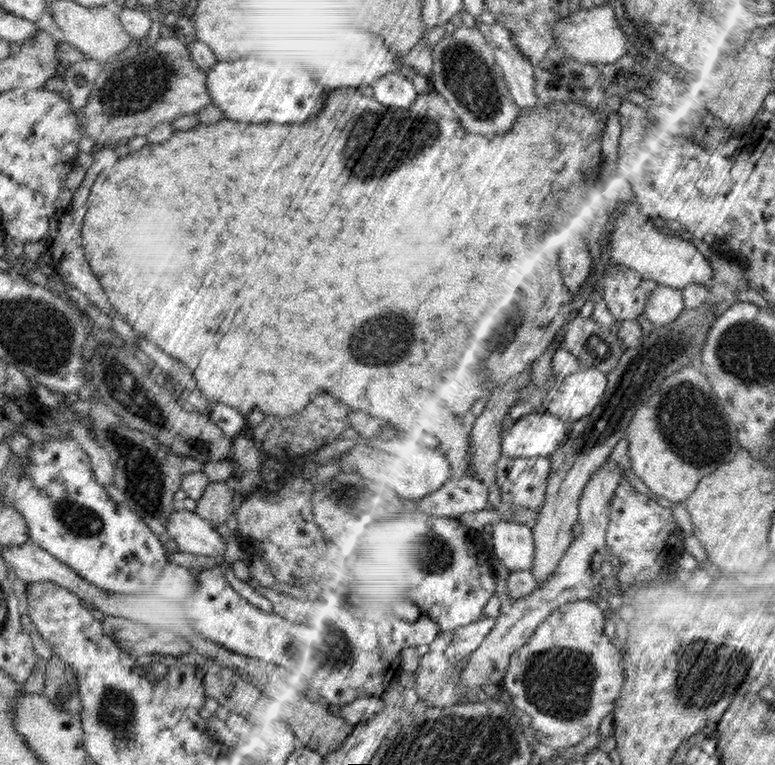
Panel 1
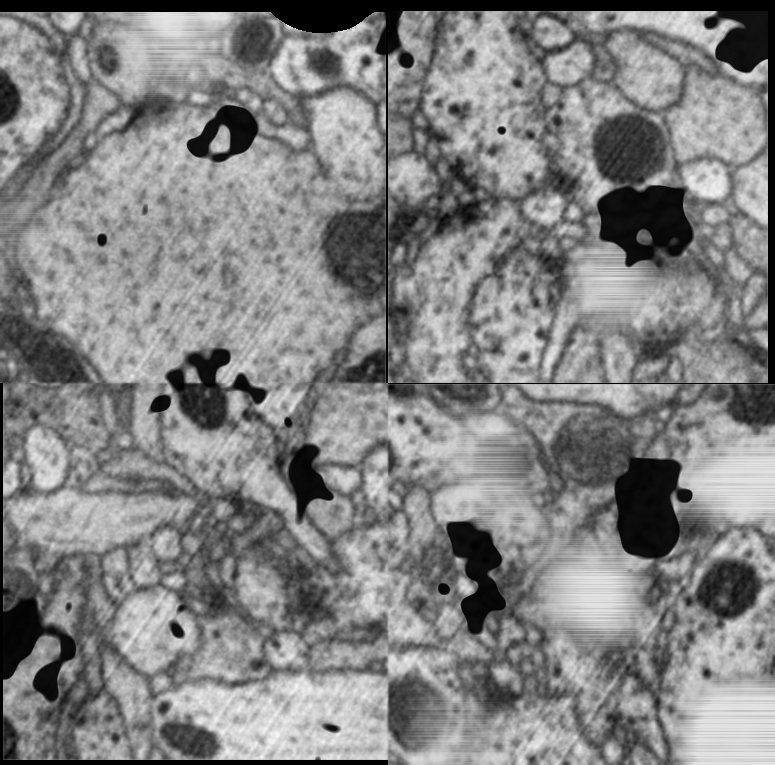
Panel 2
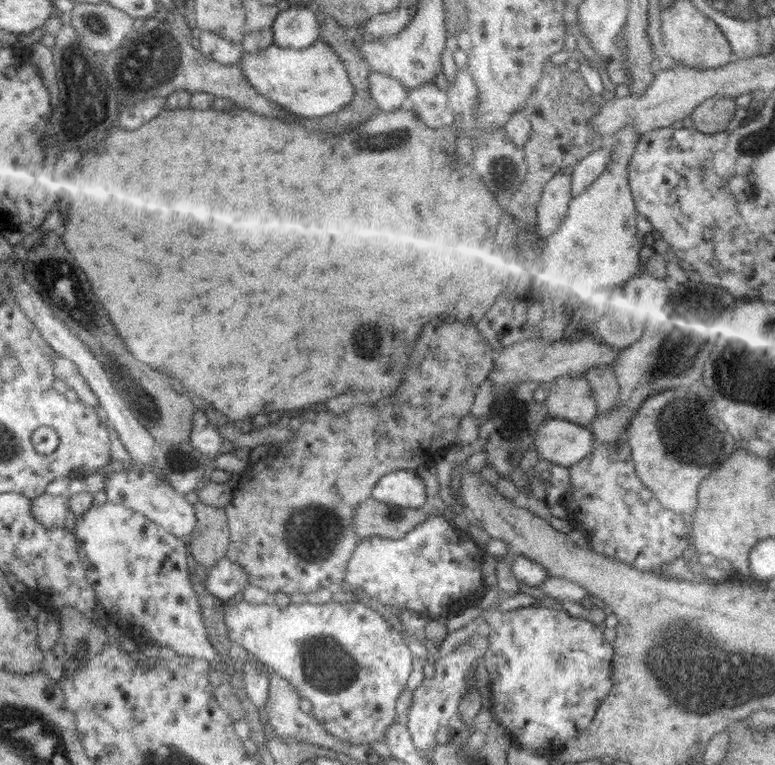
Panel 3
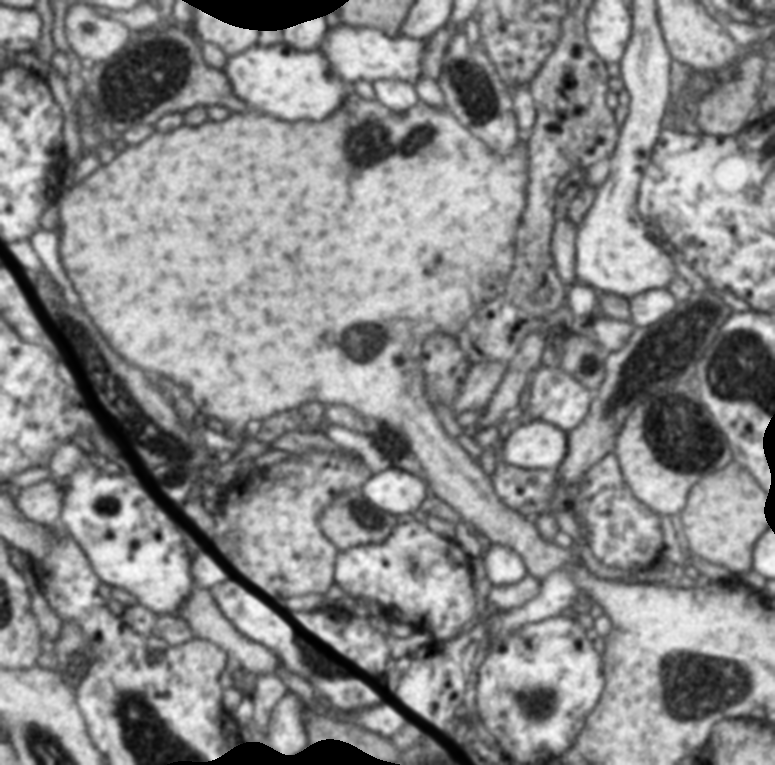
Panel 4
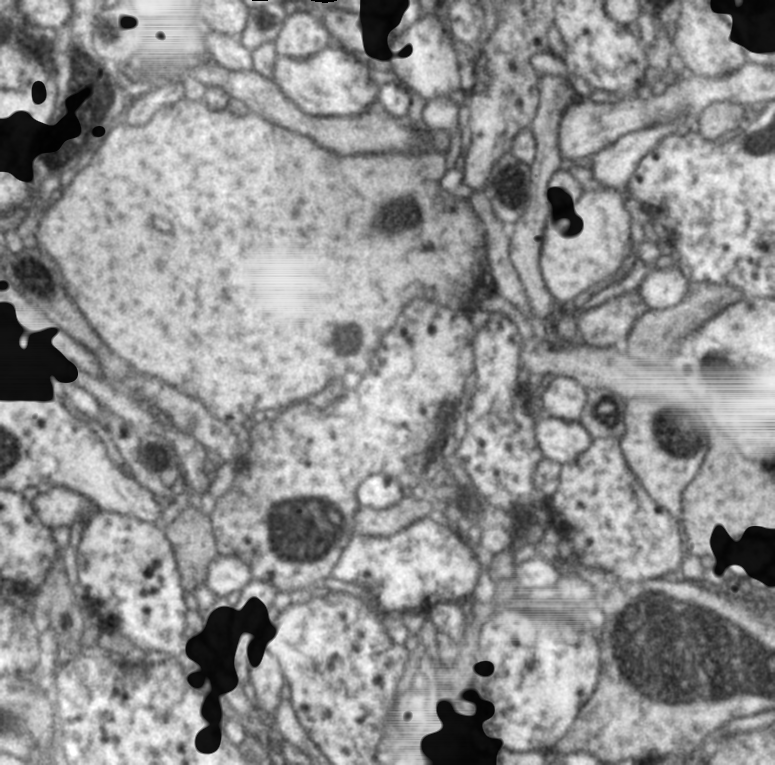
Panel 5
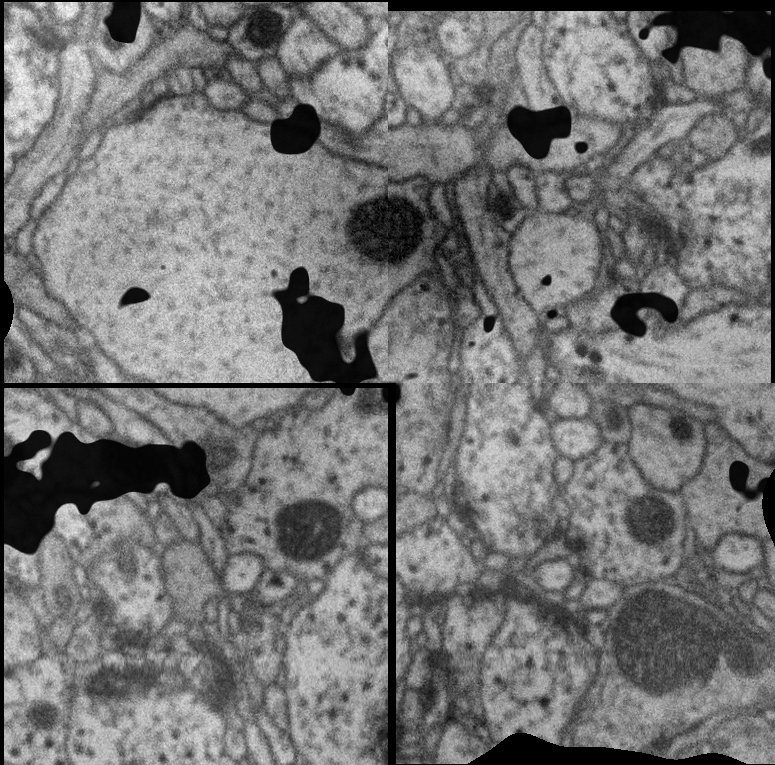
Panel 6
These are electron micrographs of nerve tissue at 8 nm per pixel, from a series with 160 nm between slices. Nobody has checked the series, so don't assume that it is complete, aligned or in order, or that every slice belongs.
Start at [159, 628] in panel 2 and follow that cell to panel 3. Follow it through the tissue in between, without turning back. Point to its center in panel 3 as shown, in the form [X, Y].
[596, 246]

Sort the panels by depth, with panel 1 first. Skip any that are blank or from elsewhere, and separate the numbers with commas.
1, 4, 3, 5, 6, 2

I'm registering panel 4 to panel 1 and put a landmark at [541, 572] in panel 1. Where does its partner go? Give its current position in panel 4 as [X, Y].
[529, 585]

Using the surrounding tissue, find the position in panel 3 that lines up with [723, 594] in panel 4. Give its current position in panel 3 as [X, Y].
[736, 592]

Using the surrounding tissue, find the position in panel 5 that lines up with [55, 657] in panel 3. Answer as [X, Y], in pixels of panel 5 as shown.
[46, 655]

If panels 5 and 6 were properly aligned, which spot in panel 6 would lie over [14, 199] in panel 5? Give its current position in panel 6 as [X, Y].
[17, 200]

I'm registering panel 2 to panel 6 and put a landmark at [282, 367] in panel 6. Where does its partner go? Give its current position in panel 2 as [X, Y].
[277, 377]

